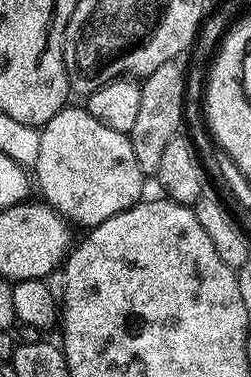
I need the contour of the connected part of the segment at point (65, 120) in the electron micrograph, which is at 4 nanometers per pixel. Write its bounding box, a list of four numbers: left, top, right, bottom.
[35,107,143,227]

